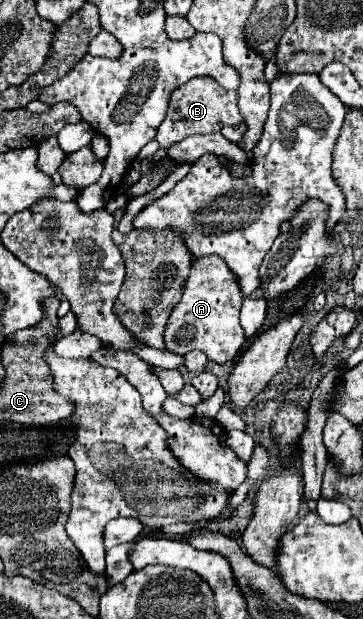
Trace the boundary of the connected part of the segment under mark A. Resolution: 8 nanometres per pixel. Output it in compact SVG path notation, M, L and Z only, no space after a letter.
M217 254L195 258L185 284L183 298L175 304L165 330L165 346L173 354L185 356L191 350L201 350L211 362L225 364L235 358L245 342L245 332L239 322L241 292L233 280L233 272Z

